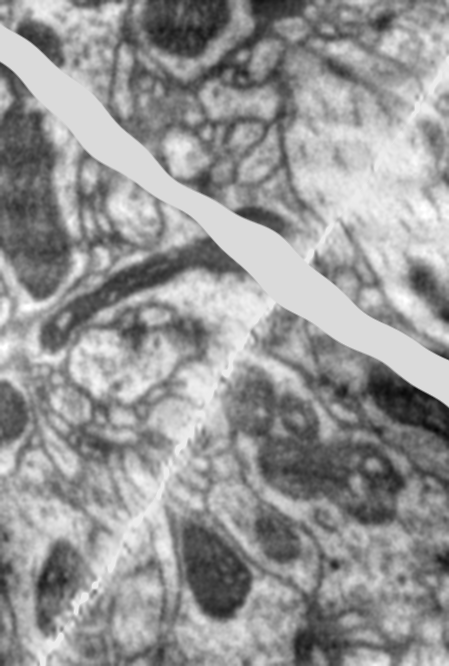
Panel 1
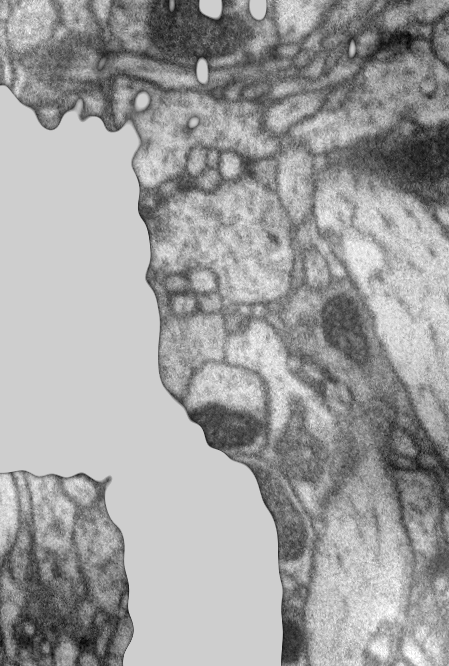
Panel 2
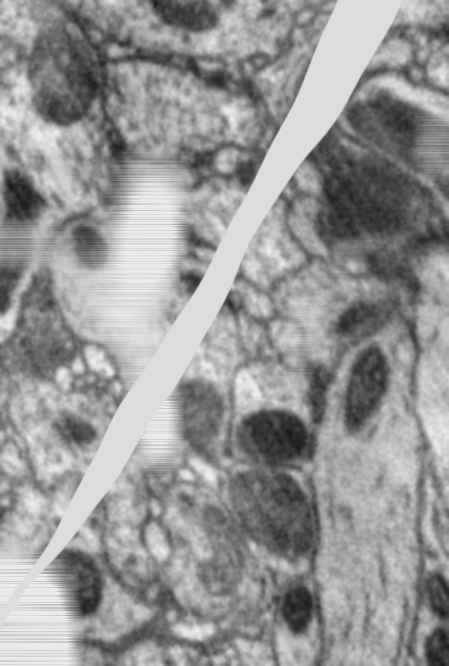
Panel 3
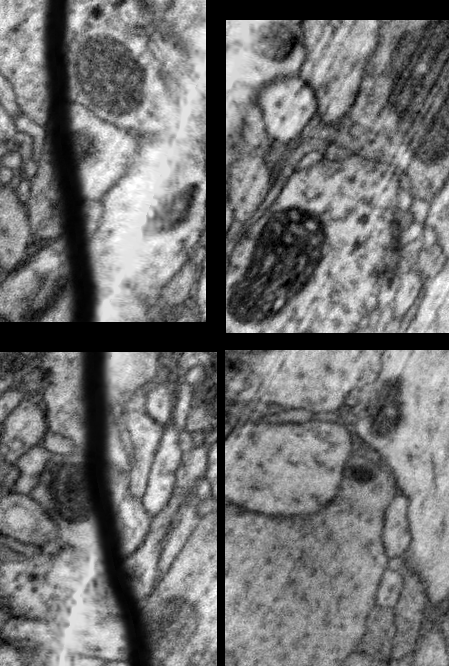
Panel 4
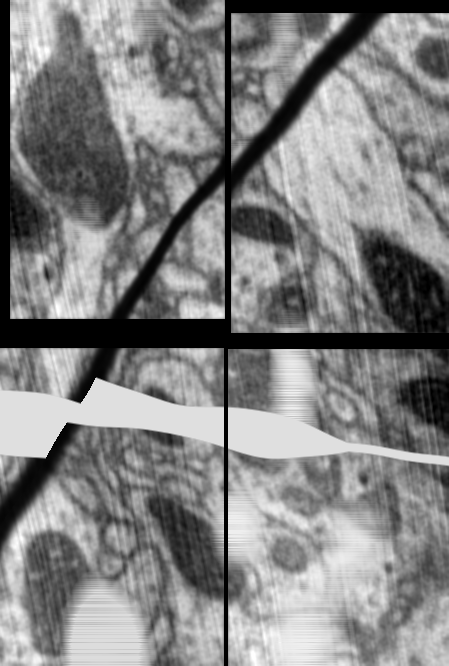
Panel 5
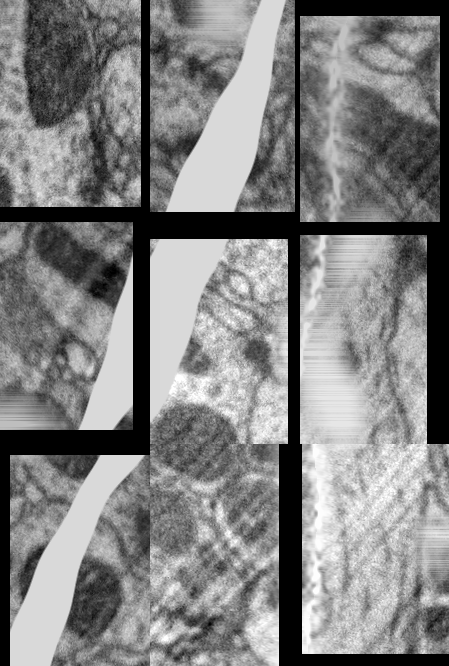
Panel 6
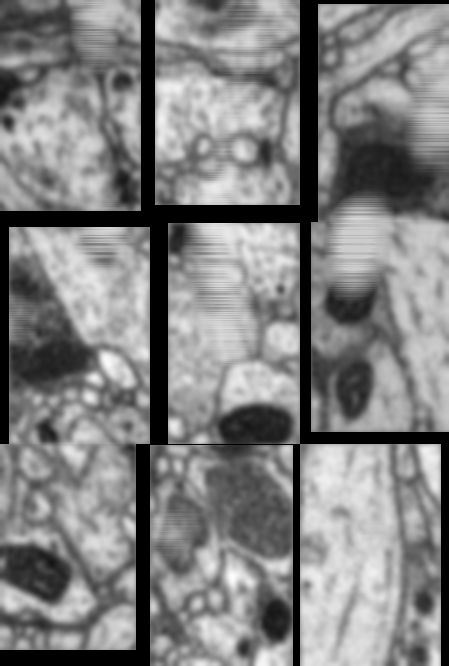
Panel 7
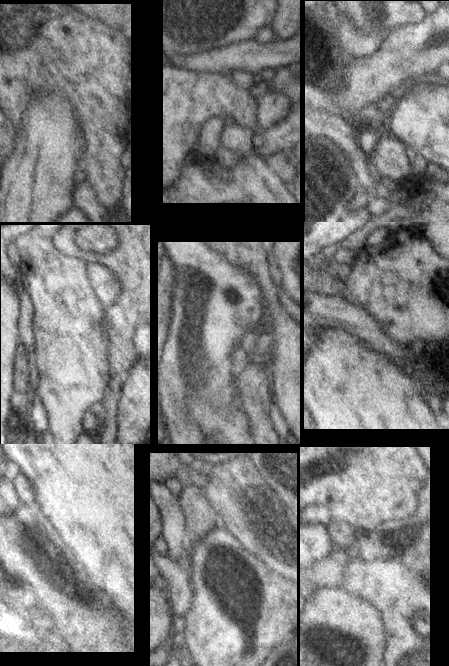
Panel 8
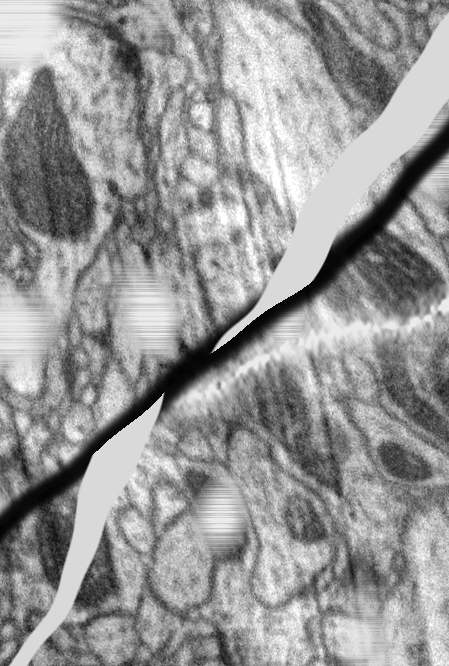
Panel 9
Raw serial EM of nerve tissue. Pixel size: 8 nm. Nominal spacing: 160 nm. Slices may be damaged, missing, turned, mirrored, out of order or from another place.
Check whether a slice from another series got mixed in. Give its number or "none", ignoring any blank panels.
4

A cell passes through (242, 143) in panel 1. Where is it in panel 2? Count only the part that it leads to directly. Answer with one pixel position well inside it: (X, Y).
(284, 113)

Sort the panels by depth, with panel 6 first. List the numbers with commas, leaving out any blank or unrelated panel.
6, 3, 7, 2, 8, 1, 5, 9

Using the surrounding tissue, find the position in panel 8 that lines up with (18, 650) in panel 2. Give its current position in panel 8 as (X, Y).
(19, 430)

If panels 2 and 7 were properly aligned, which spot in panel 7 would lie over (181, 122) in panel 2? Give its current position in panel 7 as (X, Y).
(186, 105)

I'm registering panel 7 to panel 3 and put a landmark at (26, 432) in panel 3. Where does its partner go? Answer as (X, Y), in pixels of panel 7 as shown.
(45, 443)

